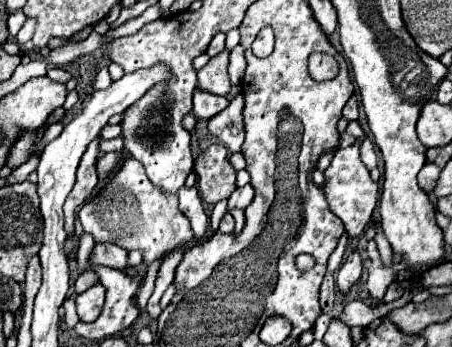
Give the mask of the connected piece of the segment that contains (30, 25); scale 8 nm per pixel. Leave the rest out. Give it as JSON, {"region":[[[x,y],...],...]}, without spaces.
{"region":[[[28,17],[28,19],[26,19],[26,23],[22,25],[22,29],[20,29],[20,33],[16,35],[16,39],[18,39],[18,43],[20,43],[20,45],[24,45],[24,43],[28,43],[28,41],[32,39],[32,35],[34,35],[34,31],[36,31],[36,19],[32,19],[32,17]]]}

